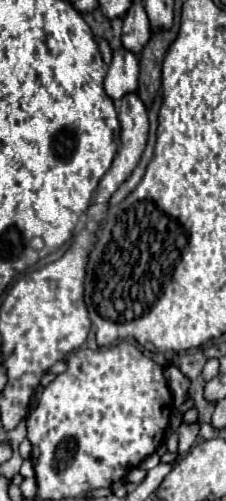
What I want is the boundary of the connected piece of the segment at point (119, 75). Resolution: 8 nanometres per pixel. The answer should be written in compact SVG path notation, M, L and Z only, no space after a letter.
M125 48L115 50L113 62L105 78L105 92L109 92L113 100L119 100L125 92L137 90L137 76L139 76L137 56Z

